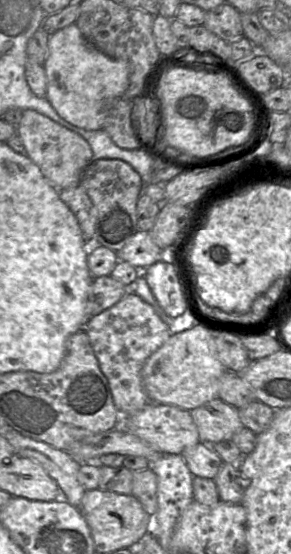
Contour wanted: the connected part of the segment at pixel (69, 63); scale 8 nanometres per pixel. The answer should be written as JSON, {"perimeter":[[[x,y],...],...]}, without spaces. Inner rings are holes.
{"perimeter":[[[75,23],[50,35],[43,67],[47,100],[60,117],[85,130],[102,129],[109,109],[128,88],[127,63],[111,58],[95,48]]]}

